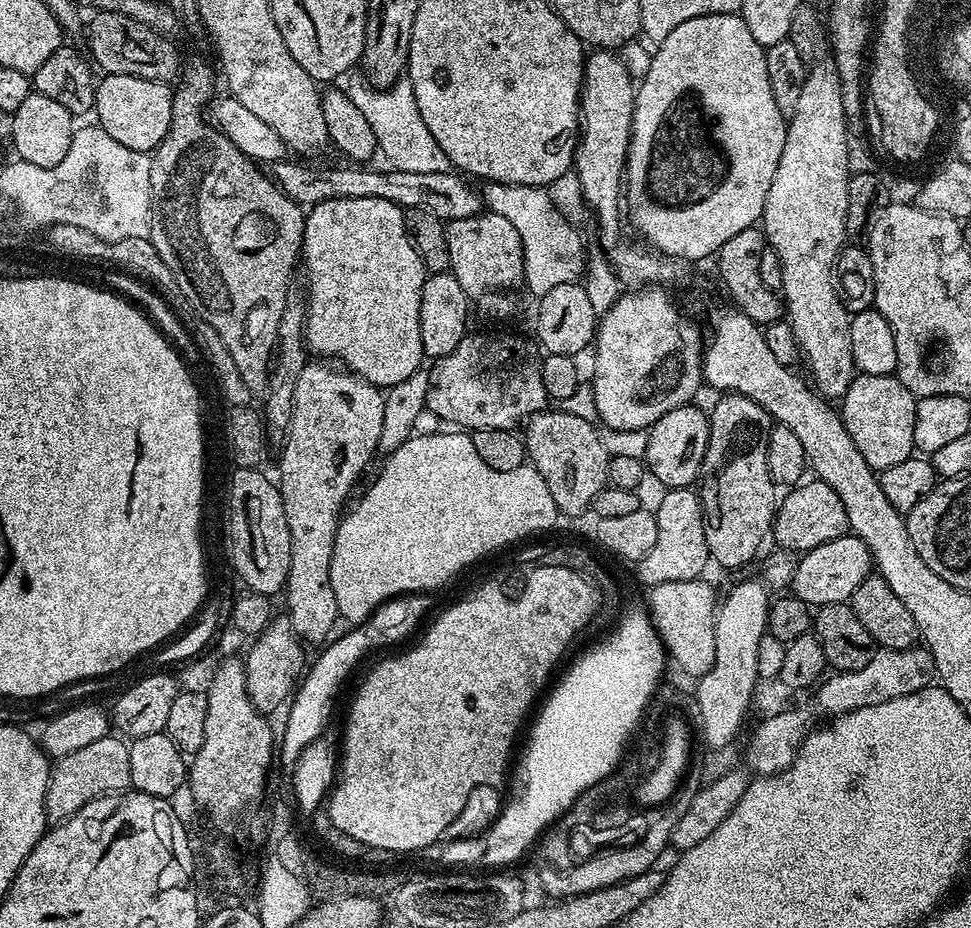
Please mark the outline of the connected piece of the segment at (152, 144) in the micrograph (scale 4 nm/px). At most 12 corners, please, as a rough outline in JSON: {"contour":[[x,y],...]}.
{"contour":[[103,77],[99,127],[153,153],[172,121],[163,80]]}

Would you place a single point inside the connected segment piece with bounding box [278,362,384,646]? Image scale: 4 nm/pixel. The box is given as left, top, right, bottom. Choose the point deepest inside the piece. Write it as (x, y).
(337, 416)

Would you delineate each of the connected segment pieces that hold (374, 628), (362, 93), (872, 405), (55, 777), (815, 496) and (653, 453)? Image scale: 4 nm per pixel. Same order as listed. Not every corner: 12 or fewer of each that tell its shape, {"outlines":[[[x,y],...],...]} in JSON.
{"outlines":[[[424,594],[393,596],[319,649],[287,705],[278,764],[326,732],[344,679],[411,634]],[[412,83],[347,85],[395,171],[449,171]],[[857,375],[838,411],[877,473],[914,455],[917,397]],[[112,734],[51,765],[49,821],[131,785],[128,744]],[[809,479],[779,501],[770,529],[803,554],[849,531],[846,506]],[[689,402],[647,429],[643,461],[665,489],[695,485],[709,413]]]}

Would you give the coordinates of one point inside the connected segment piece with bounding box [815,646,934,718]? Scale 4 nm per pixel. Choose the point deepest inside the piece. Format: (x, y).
(891, 673)

